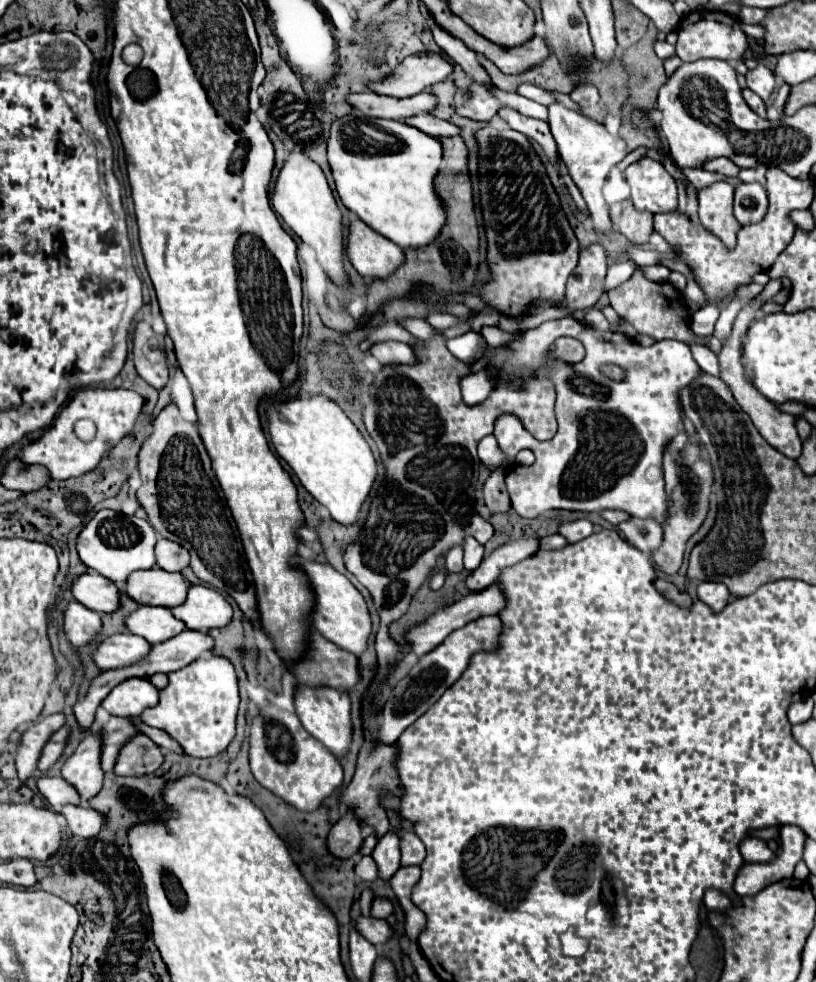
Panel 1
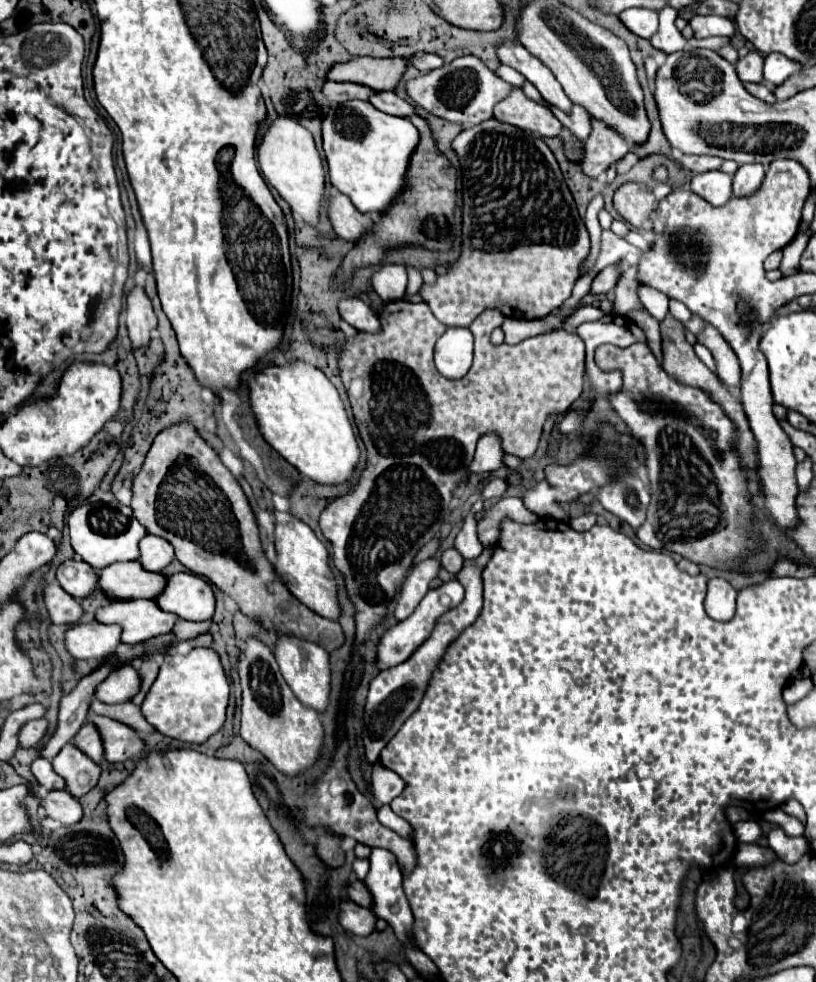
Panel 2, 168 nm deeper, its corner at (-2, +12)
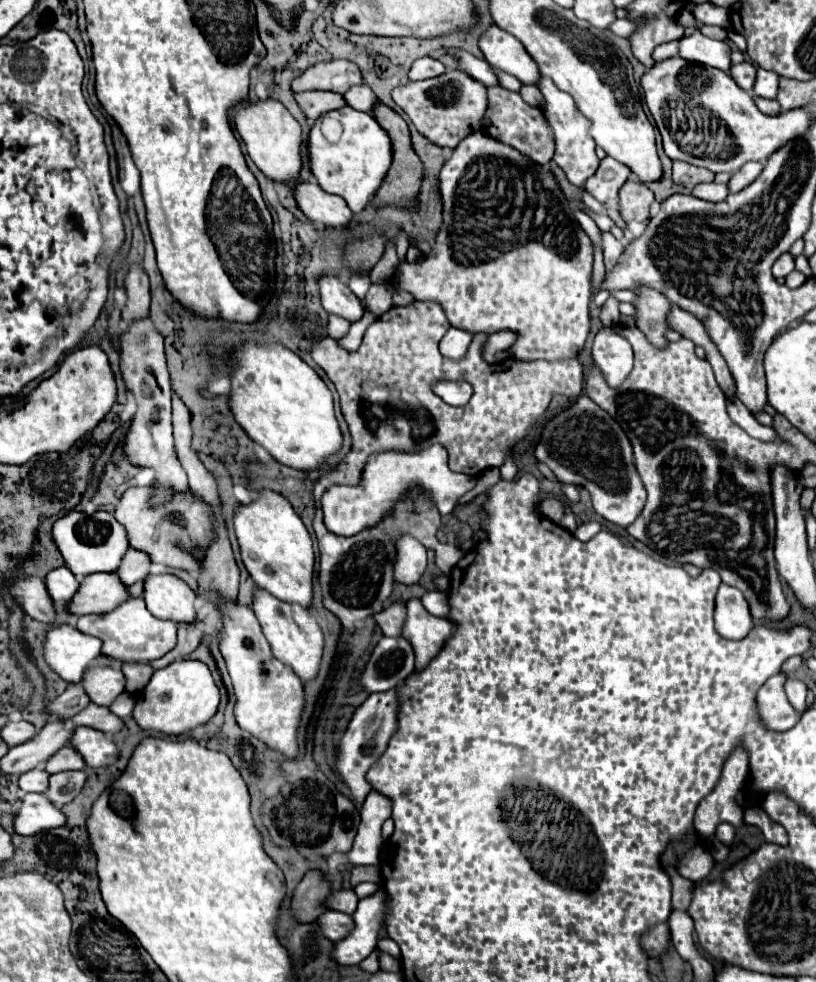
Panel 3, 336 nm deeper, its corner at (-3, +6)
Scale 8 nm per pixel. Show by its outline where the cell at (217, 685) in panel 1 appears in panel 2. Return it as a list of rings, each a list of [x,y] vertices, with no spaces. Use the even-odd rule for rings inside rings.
[[[185,643],[163,656],[157,680],[141,704],[145,720],[161,734],[183,742],[205,742],[225,722],[229,702],[229,682],[215,650],[207,647],[185,648]]]

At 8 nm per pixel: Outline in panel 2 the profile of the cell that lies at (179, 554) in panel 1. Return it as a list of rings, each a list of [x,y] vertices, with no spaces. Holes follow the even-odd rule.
[[[147,534],[147,536],[139,542],[139,564],[141,564],[143,570],[159,572],[159,570],[163,570],[173,558],[175,558],[175,554],[171,552],[171,544],[167,544],[167,540],[163,540],[163,538],[159,538],[159,536]]]

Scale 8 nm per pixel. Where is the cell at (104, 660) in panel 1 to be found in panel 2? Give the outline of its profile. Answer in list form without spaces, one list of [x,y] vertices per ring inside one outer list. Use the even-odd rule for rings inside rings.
[[[73,624],[67,628],[65,632],[65,650],[73,656],[73,658],[103,658],[111,652],[111,648],[115,648],[115,644],[119,644],[121,636],[121,628],[119,626],[105,626],[105,624]]]

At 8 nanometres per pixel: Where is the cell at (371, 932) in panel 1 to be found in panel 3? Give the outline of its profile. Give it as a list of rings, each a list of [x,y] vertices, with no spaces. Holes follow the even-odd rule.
[[[328,910],[318,918],[318,924],[322,926],[324,936],[328,936],[332,942],[340,942],[340,938],[346,938],[352,932],[352,916],[336,910]]]

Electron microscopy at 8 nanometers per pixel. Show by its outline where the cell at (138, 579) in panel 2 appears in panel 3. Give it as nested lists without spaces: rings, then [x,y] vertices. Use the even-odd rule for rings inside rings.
[[[96,572],[92,576],[82,578],[80,588],[68,608],[76,616],[106,614],[108,610],[114,610],[114,606],[120,606],[124,598],[130,598],[130,592],[124,586],[124,582],[116,578],[114,572],[112,574]]]

